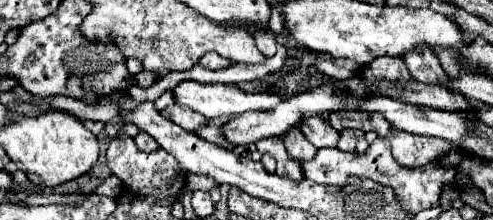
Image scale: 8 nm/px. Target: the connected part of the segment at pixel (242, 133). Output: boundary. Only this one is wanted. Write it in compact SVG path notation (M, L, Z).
M324 84L324 86L318 86L318 88L312 88L308 92L302 92L302 94L296 94L296 96L290 96L288 100L282 100L274 110L270 112L248 112L248 114L242 114L242 116L236 116L232 118L230 122L222 124L222 134L224 134L224 140L230 144L230 146L246 146L246 144L254 144L262 138L272 138L272 136L282 136L286 134L286 130L290 130L292 126L298 126L298 122L306 116L316 116L316 114L326 114L326 112L346 112L348 108L342 104L340 98L336 98L332 94L332 86L330 84Z

